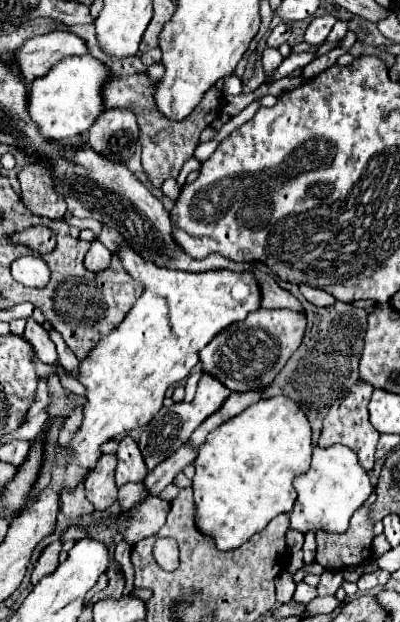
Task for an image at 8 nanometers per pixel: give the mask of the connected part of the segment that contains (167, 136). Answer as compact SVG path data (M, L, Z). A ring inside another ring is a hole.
M146 73L114 77L106 83L104 89L104 103L108 109L128 107L134 111L138 125L140 125L140 143L142 143L142 167L148 175L148 181L154 187L160 187L168 177L178 177L182 165L194 155L194 149L200 141L200 133L220 115L222 111L222 91L218 87L210 87L206 91L200 105L182 121L172 121L162 115L154 103L154 87L158 81L152 81Z

